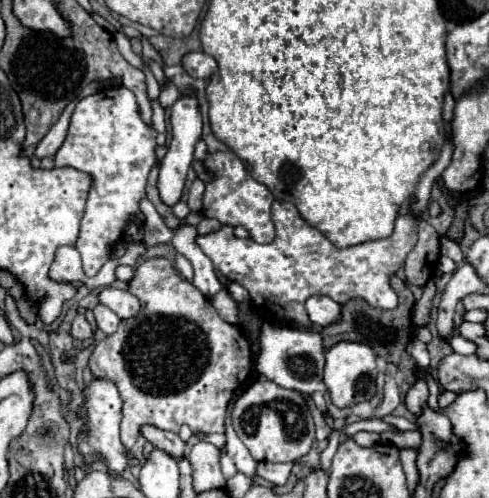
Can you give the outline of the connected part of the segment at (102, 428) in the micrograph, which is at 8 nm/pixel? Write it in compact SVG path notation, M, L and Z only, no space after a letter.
M93 379L89 385L83 387L83 407L87 415L87 431L81 431L77 435L79 453L85 459L85 463L95 463L97 459L103 459L103 463L117 475L121 475L127 467L137 465L139 461L125 449L125 445L119 439L119 423L121 423L121 407L123 399L117 391L117 385L109 379Z

